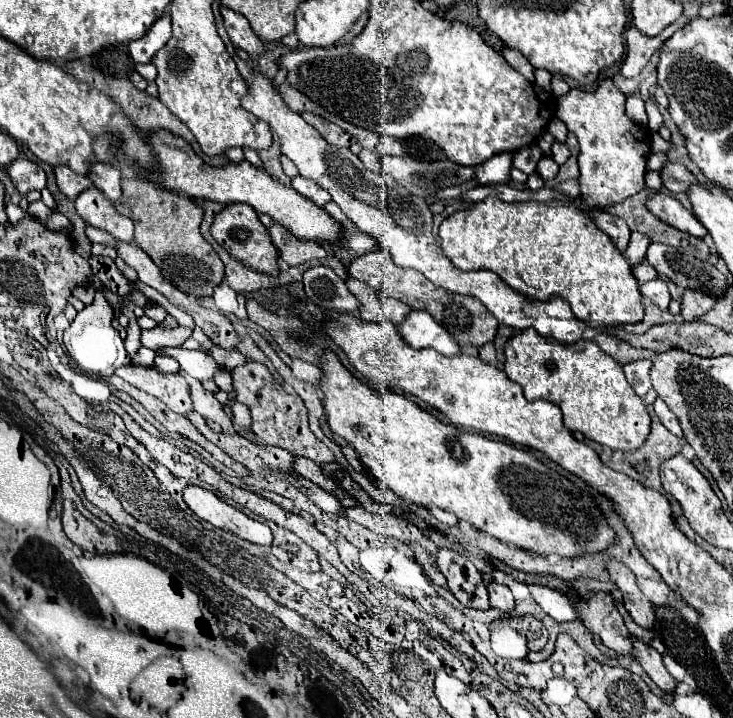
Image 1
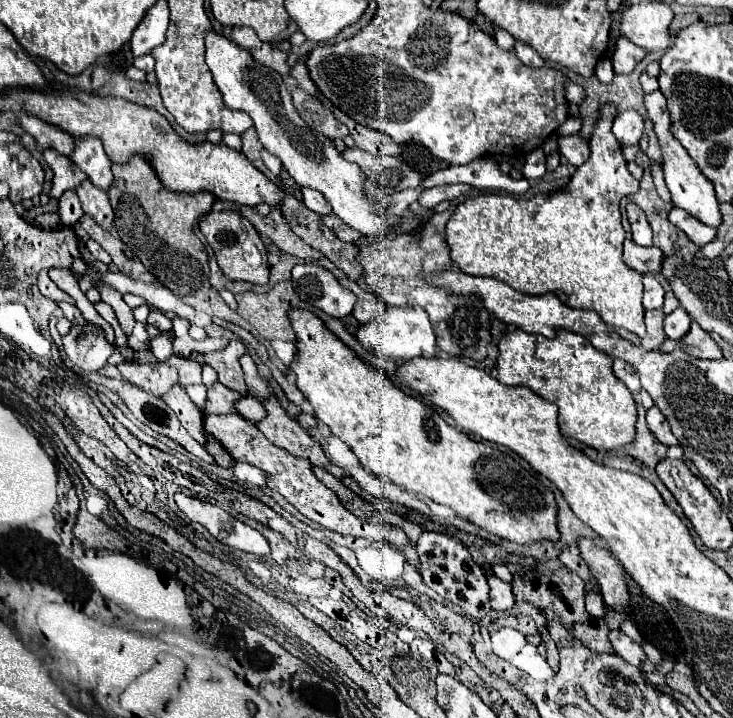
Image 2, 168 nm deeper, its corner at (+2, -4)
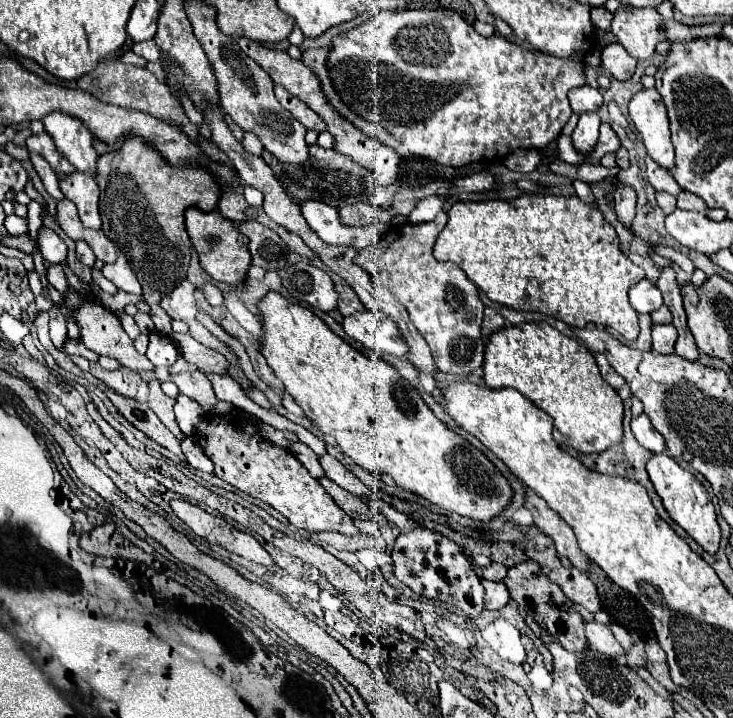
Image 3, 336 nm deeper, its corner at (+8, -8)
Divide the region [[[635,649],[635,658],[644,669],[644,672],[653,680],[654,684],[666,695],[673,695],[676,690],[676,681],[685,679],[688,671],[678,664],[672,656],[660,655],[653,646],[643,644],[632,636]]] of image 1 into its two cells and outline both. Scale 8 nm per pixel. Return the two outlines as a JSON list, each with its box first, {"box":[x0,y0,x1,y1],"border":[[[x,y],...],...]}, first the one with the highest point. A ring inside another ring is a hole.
[{"box":[632,636,676,695],"border":[[[632,636],[632,642],[635,649],[635,658],[644,669],[644,672],[653,680],[654,684],[666,695],[673,695],[676,690],[676,681],[670,672],[666,670],[662,656],[648,644]]]},{"box":[662,654,688,682],"border":[[[662,654],[662,661],[664,662],[664,666],[666,666],[666,670],[670,672],[670,675],[673,676],[675,681],[681,682],[683,679],[685,679],[686,675],[688,674],[688,671],[686,668],[681,666],[681,664],[678,664],[676,660],[672,658],[672,656],[666,654]]]}]

